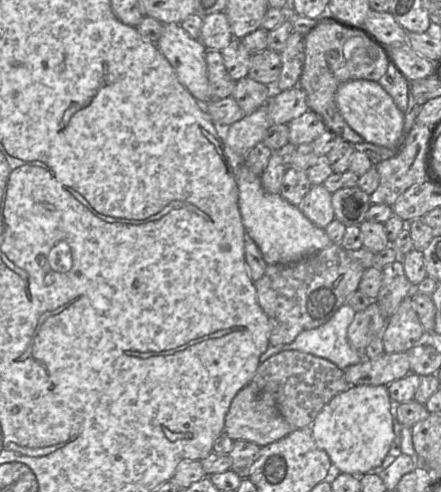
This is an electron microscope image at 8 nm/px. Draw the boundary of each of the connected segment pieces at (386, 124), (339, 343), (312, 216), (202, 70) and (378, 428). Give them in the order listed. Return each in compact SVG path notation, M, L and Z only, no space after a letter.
M363 79L346 81L337 89L336 103L343 119L365 142L400 148L404 137L404 113L378 82Z
M347 304L342 305L324 324L300 332L293 342L271 346L260 356L263 363L271 356L283 351L298 350L329 360L341 370L362 361L363 355L352 348L348 341L348 327L355 311Z
M322 184L312 185L297 207L313 224L325 229L335 218L331 197Z
M179 24L163 26L157 48L174 69L179 82L201 104L209 100L206 47Z
M349 386L334 396L310 426L316 445L324 450L340 473L363 476L379 467L394 439L393 410L387 386Z

